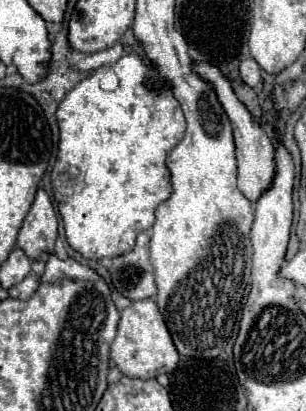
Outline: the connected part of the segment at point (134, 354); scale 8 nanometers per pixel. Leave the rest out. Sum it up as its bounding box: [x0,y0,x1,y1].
[111,299,179,379]

